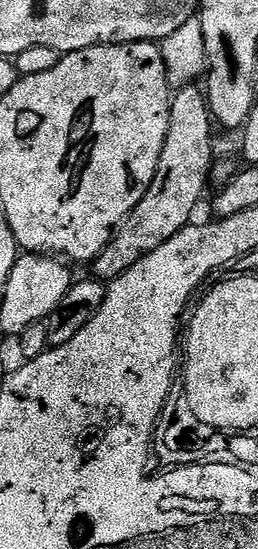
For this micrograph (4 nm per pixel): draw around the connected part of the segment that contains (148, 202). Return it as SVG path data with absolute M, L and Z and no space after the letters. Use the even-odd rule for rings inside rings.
M195 83L175 89L170 110L170 130L166 134L166 142L162 150L162 158L158 162L158 170L150 190L134 206L134 210L120 223L112 241L91 261L95 279L111 282L119 278L123 272L130 270L146 254L158 250L174 234L193 223L196 207L204 196L204 187L210 184L214 157L212 144L214 141L214 121L212 109L208 107L208 98L203 87Z

